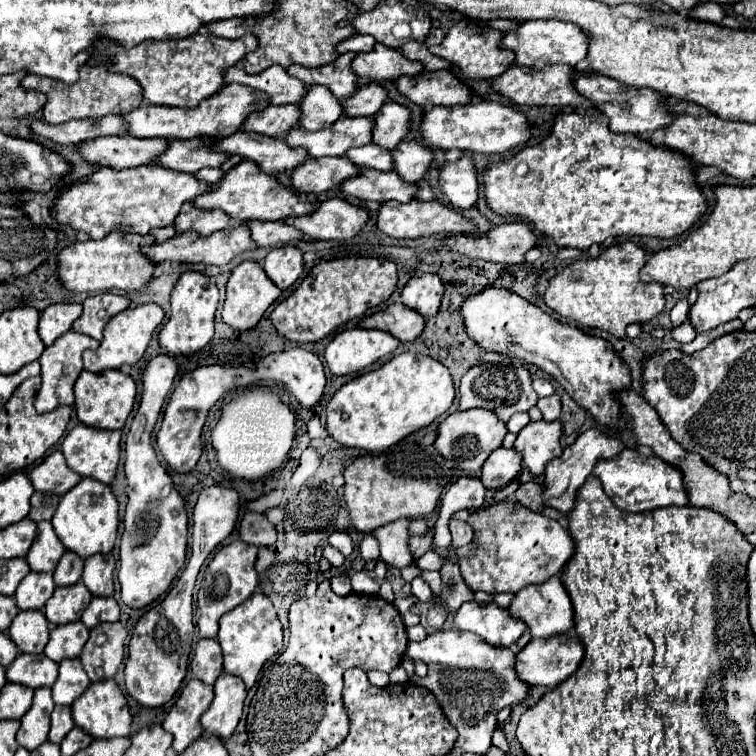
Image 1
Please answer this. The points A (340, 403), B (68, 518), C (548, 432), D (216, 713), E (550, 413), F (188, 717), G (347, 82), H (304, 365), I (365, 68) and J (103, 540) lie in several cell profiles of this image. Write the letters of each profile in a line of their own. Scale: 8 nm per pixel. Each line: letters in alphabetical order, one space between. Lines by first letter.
A
B J
C
D
E
F
G
H
I

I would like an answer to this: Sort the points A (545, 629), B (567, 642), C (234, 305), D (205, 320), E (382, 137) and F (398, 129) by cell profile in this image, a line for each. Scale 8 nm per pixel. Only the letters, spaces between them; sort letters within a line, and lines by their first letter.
A
B
C
D
E F

